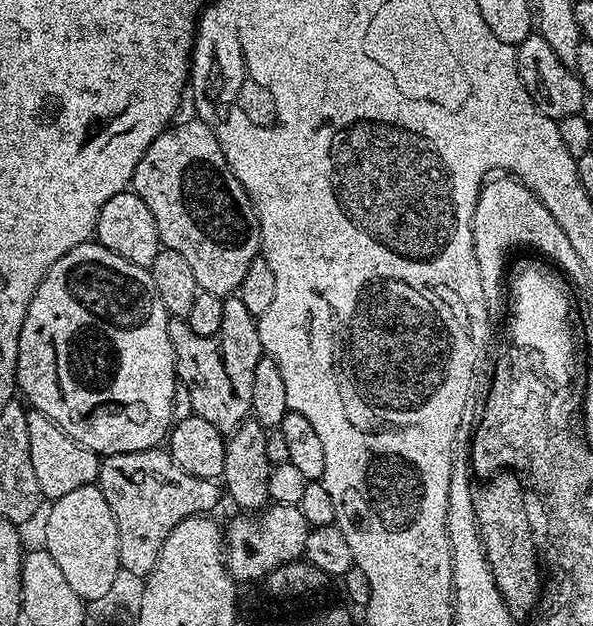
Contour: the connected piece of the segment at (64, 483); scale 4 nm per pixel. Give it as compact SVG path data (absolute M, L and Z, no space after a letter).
M27 409L28 416L28 448L32 452L32 469L36 476L36 484L40 484L43 499L53 500L60 496L68 496L76 488L93 486L98 480L99 455L94 454L84 444L72 440L68 432L64 432L48 416L39 410Z

